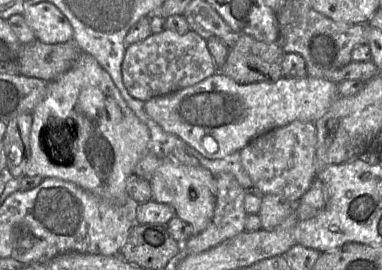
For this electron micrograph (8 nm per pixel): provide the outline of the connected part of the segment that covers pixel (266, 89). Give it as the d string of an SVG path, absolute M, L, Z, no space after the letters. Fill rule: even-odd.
M217 71L195 85L147 100L144 109L164 131L178 136L203 157L218 160L241 151L256 137L293 121L315 123L339 97L338 84L310 76L238 84Z

